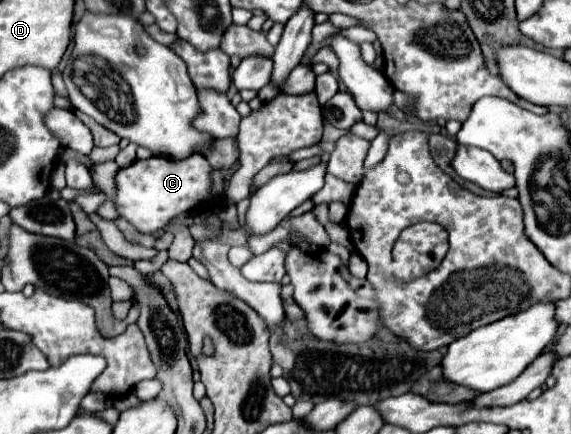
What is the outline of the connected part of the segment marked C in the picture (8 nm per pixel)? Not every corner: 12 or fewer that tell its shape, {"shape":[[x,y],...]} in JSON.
{"shape":[[149,157],[115,175],[115,207],[139,233],[211,207],[211,165]]}

